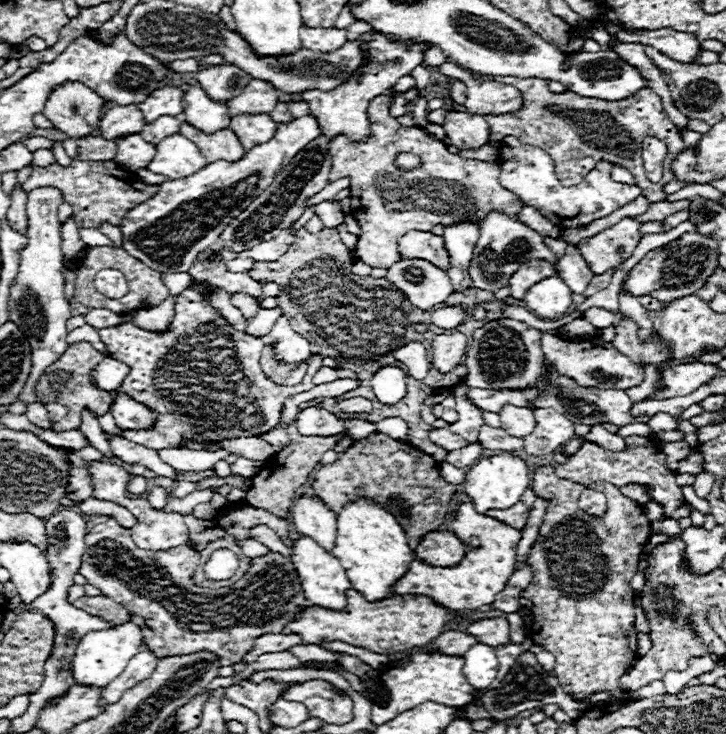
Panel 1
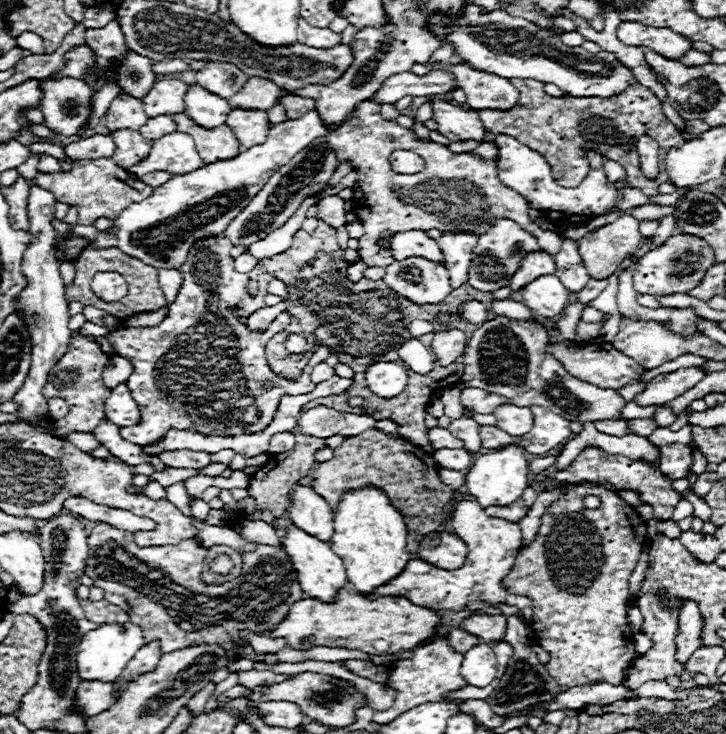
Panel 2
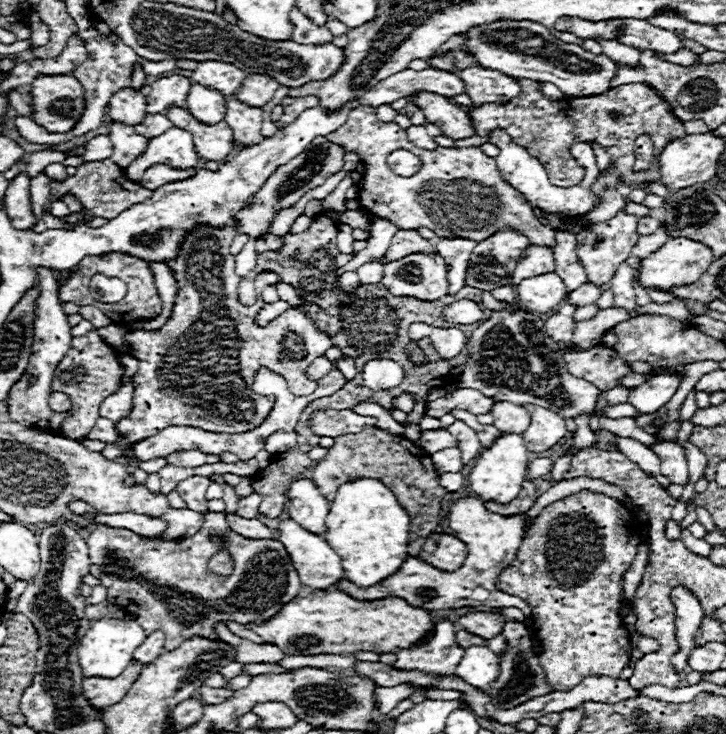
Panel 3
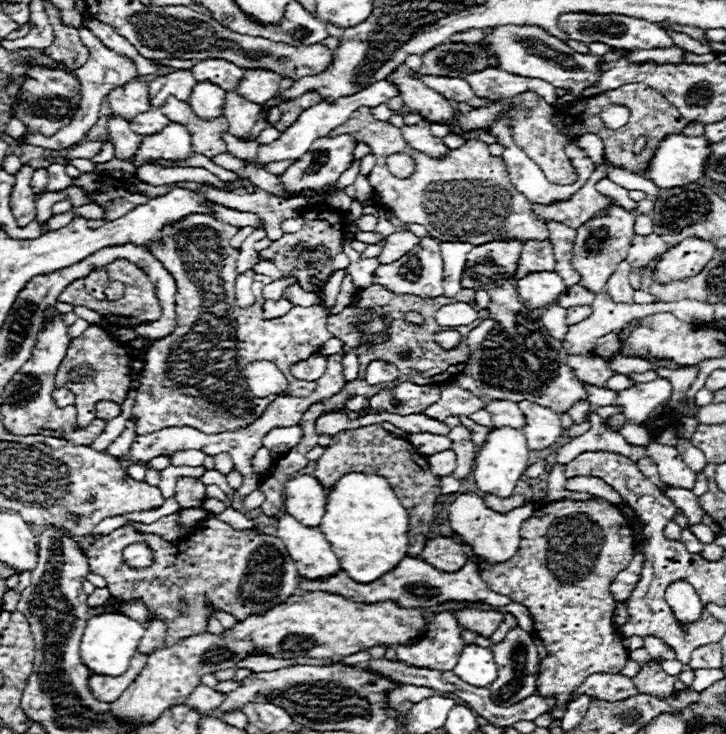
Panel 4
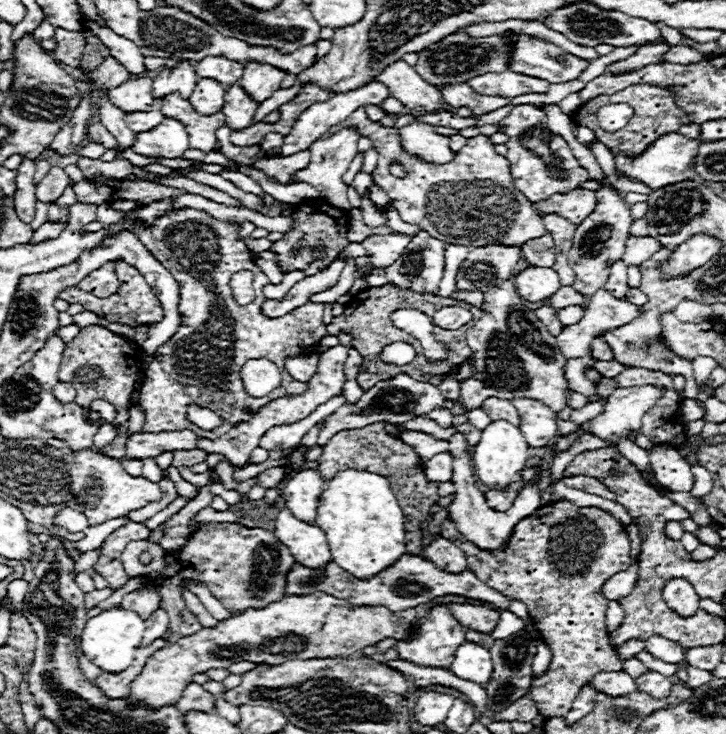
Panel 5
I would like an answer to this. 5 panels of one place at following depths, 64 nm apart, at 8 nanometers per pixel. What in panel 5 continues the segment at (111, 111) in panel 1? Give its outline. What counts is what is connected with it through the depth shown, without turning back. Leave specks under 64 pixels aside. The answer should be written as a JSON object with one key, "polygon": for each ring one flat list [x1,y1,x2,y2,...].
{"polygon":[[136,78,128,80,118,88,110,90,110,102,118,106,122,112,130,110,152,110,154,98,152,98,152,78]]}

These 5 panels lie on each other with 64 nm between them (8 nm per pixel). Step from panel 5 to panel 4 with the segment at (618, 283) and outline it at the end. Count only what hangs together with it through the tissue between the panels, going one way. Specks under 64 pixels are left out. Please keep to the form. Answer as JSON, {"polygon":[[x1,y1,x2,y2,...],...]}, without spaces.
{"polygon":[[620,262,618,270,612,274,610,282,606,284,606,290,614,302,634,302,634,288,628,284,632,268,628,262]]}

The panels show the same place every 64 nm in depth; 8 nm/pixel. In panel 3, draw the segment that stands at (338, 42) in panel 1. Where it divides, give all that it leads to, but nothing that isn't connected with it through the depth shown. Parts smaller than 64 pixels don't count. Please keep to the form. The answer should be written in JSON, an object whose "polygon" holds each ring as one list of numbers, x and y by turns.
{"polygon":[[292,8,290,12,290,20,294,24,294,34,292,40,294,42,302,42,302,44,318,44,318,42,332,42,334,36,326,26,316,26,312,24,298,8]]}

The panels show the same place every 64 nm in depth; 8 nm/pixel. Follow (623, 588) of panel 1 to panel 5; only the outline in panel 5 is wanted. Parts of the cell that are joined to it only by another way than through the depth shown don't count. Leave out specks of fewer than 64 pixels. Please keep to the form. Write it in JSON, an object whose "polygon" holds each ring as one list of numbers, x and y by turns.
{"polygon":[[558,500,538,508,532,516,524,518,516,524,510,548,500,554,482,552,472,542,468,542,450,520,442,524,442,536,458,544,458,548,468,558,468,568,478,574,478,580,486,582,486,586,506,594,512,600,520,600,528,606,534,628,540,630,542,640,552,652,550,668,532,682,530,698,534,698,544,716,564,716,572,708,572,700,578,690,600,670,622,670,622,660,616,652,616,646,610,646,610,636,606,630,606,608,608,600,602,598,602,586,614,574,626,570,630,566,630,538,626,528,606,510,596,506,574,506,568,500]]}

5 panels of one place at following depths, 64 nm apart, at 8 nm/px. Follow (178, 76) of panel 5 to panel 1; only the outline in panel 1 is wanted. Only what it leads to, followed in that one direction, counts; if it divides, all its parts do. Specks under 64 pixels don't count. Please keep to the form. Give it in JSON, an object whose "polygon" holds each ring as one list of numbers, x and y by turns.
{"polygon":[[164,86,154,90,154,94,150,94,150,98,146,98,140,104,142,116,146,118,146,122,154,122,154,118,160,116,178,116,182,114,182,96,184,92,180,88,172,88,172,86]]}

